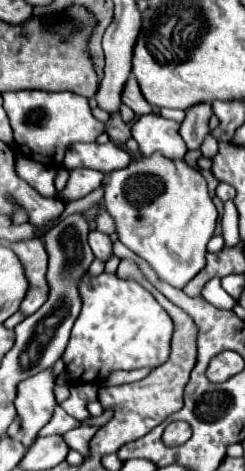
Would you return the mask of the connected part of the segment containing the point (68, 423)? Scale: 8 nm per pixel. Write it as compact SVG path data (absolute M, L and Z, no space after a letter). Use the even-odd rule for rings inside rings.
M57 409L57 411L53 413L51 421L41 429L39 435L63 435L63 433L67 433L67 431L79 427L79 425L81 425L81 421L73 419L73 417L67 415L63 409Z

